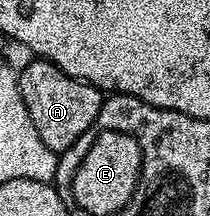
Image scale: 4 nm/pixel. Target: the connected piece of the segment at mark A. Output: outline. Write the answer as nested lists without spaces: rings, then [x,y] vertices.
[[[40,57],[30,58],[30,63],[19,71],[19,89],[23,101],[27,105],[27,113],[31,113],[31,121],[35,121],[35,129],[39,129],[39,137],[43,145],[52,151],[66,151],[99,117],[103,102],[101,88],[85,83],[82,79],[63,73],[54,63]]]

